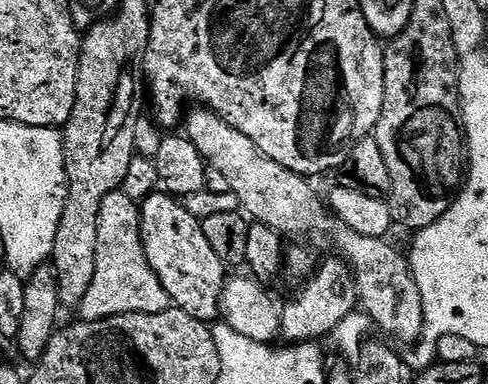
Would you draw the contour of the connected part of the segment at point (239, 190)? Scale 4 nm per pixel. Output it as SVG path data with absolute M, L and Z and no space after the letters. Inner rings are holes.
M206 108L192 110L195 111L192 114L190 111L185 118L185 127L187 126L185 136L197 148L197 152L201 152L208 167L222 172L225 180L229 180L229 188L237 196L242 213L284 236L292 234L295 238L308 238L311 242L319 242L324 238L335 249L332 251L349 263L355 275L355 287L359 289L359 306L362 312L371 318L378 329L380 326L388 334L386 335L388 339L396 338L399 342L418 343L423 336L425 308L421 304L421 288L417 288L417 280L411 271L408 255L404 251L402 254L397 247L390 246L387 238L370 238L361 236L361 232L353 232L353 228L349 228L331 213L324 199L323 202L319 199L318 192L307 183L310 181L304 175L293 172L289 168L281 168L277 160L269 160L269 156L265 156L265 152L261 152L261 148L257 148L257 144L253 144L249 136L237 132L237 128L221 120L221 116L217 116L213 111Z

